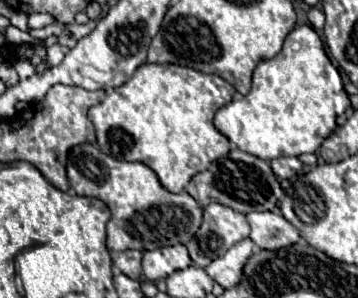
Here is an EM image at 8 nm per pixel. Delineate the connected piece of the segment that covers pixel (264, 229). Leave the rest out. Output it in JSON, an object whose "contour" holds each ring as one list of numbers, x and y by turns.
{"contour":[[250,212,246,216,252,232,250,238,254,244,266,250,278,250,290,244,296,244,300,232,282,216,274,212]]}

